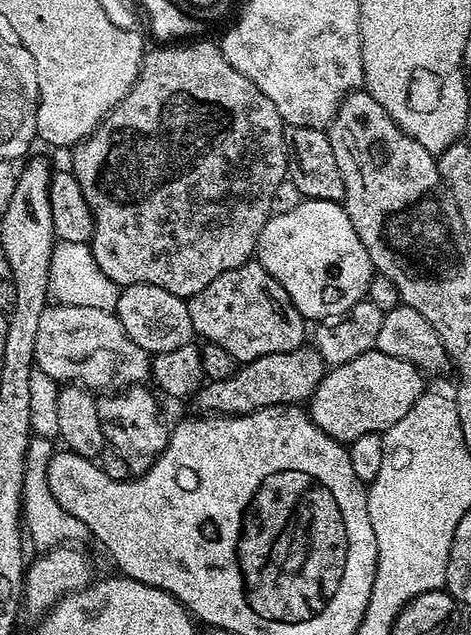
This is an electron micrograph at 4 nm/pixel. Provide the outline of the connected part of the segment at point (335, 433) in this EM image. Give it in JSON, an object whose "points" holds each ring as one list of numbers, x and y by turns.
{"points":[[374,348,363,356,355,356,355,360,347,360,347,364,339,364,326,372,319,388,315,388,313,397,307,403,307,413,320,430,342,444,348,444,359,436,368,434,384,435,385,431,399,424,399,420,403,420,403,416,411,412,411,404,415,404,415,400,419,400,419,396,426,393,425,381,426,375,415,364,399,356,387,356,382,350]]}

